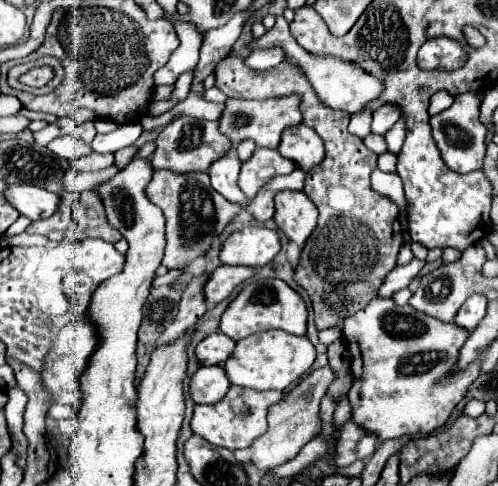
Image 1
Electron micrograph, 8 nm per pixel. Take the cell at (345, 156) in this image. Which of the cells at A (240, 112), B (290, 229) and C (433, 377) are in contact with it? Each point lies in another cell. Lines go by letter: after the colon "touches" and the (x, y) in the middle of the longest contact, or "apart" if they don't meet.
A: touches (274, 97)
B: touches (317, 216)
C: touches (358, 311)

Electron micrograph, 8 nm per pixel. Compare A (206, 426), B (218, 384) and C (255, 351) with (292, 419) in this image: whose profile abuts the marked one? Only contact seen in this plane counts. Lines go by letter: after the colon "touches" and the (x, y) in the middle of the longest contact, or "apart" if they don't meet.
A: touches (266, 420)
B: apart
C: touches (297, 381)

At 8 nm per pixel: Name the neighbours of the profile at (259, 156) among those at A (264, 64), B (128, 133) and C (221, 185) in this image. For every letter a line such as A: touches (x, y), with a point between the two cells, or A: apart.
A: apart
B: apart
C: touches (239, 185)

